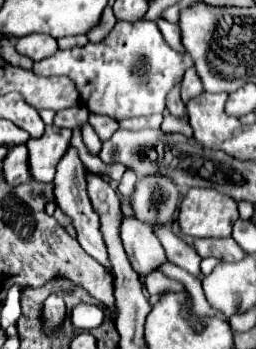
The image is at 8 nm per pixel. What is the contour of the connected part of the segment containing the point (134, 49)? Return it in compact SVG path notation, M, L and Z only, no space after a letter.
M141 19L139 23L119 21L101 43L87 43L85 47L73 47L67 51L59 49L49 59L35 63L33 73L39 77L69 77L77 85L81 103L89 113L121 121L163 113L167 93L183 81L185 71L191 67L191 57L169 47L155 21Z

